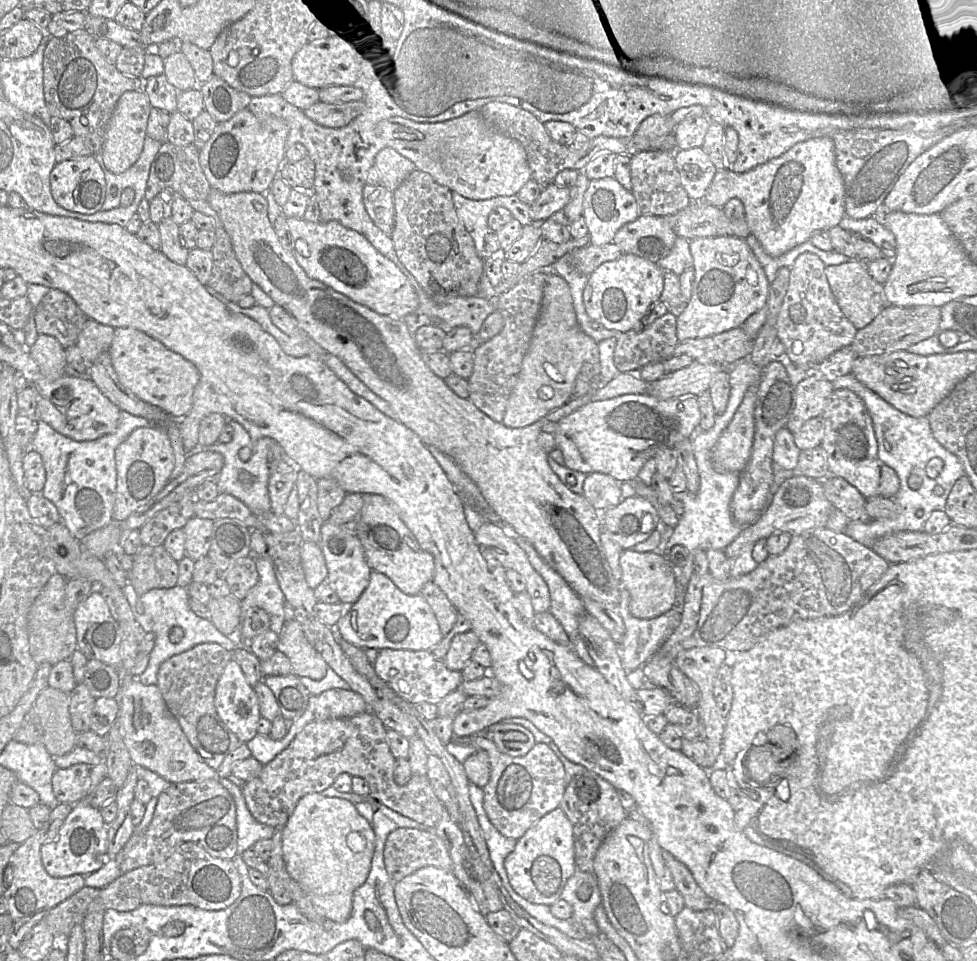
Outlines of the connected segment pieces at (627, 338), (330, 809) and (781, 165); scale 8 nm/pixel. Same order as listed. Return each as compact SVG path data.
M668 311L643 331L633 329L619 334L614 350L614 364L619 372L638 372L648 363L673 356L679 343L676 335L677 311Z
M309 793L298 801L281 829L283 859L291 878L301 886L319 913L336 923L347 921L352 912L354 891L365 883L371 869L375 850L375 834L371 824L350 801Z
M820 137L799 142L782 155L745 173L737 173L730 167L717 170L704 195L705 201L722 207L734 197L744 204L745 220L750 233L772 257L779 257L797 245L809 241L816 231L828 231L837 226L845 216L845 185L836 166L833 140L829 137Z

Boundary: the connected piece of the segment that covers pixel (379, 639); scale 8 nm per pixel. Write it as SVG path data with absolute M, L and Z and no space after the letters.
M371 571L366 589L335 625L336 634L362 649L431 650L442 639L437 618L419 593L403 593L385 574Z

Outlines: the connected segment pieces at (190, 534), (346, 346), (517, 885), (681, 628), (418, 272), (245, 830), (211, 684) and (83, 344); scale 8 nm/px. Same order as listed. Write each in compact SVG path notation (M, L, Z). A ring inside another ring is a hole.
M194 516L182 528L185 533L185 556L196 561L207 556L212 539L214 521Z
M212 188L209 203L218 214L231 240L235 255L243 270L275 304L289 312L326 352L338 357L372 392L387 401L394 413L426 446L434 446L451 457L461 470L478 486L489 508L500 522L525 538L580 596L607 605L617 606L621 581L613 575L601 543L601 512L583 494L576 494L559 479L550 467L548 453L539 443L539 434L546 423L558 423L564 417L591 402L593 393L601 387L600 376L590 381L590 390L582 397L571 397L560 408L535 423L521 428L506 427L479 410L469 399L456 395L444 379L437 376L423 361L414 336L402 319L381 315L335 291L321 281L310 278L298 264L293 253L284 248L268 218L268 203L262 193L238 192L226 194Z
M560 807L541 817L517 840L504 867L511 887L527 901L551 906L560 899L567 880L577 870L572 825Z
M822 527L793 535L781 554L769 555L748 574L730 576L721 581L709 572L698 574L694 571L685 591L680 623L658 650L662 655L673 659L681 651L694 647L720 647L730 652L747 651L770 632L796 620L837 616L847 612L881 578L889 565L872 548L863 546L846 533L836 533Z
M415 168L393 195L395 221L391 238L396 254L429 298L437 304L444 304L459 296L457 291L462 282L478 284L483 275L483 259L477 254L474 241L456 212L452 191L438 184L427 172Z
M220 778L218 781L233 797L236 805L237 825L237 855L250 849L257 841L271 839L275 828L258 822L250 813L241 787L235 785L227 778Z
M201 643L164 661L157 673L156 685L167 708L200 759L216 771L228 754L246 744L224 724L214 705L218 679L231 659L232 652L221 645Z
M88 319L74 345L65 349L66 366L81 375L88 375L89 369L102 353L109 353L114 337L111 326Z

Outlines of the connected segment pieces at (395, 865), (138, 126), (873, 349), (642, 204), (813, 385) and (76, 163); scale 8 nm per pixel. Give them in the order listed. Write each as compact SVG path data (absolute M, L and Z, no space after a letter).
M398 827L388 835L384 847L384 864L393 884L423 867L434 866L447 872L452 872L453 869L449 852L434 830L423 831L415 828Z
M142 90L127 91L117 101L106 126L103 144L99 151L104 167L113 174L120 174L130 168L139 158L151 111L147 95Z
M887 305L872 322L857 331L850 347L857 357L907 350L913 344L938 335L940 321L941 308L936 306L899 307Z
M646 150L631 156L631 193L642 215L670 216L690 204L691 199L681 184L673 153L674 151Z
M812 372L795 386L795 390L795 408L786 425L792 434L798 432L809 419L822 415L835 389L832 382Z
M93 155L56 163L49 180L51 195L63 209L87 215L101 210L105 199L105 177Z

